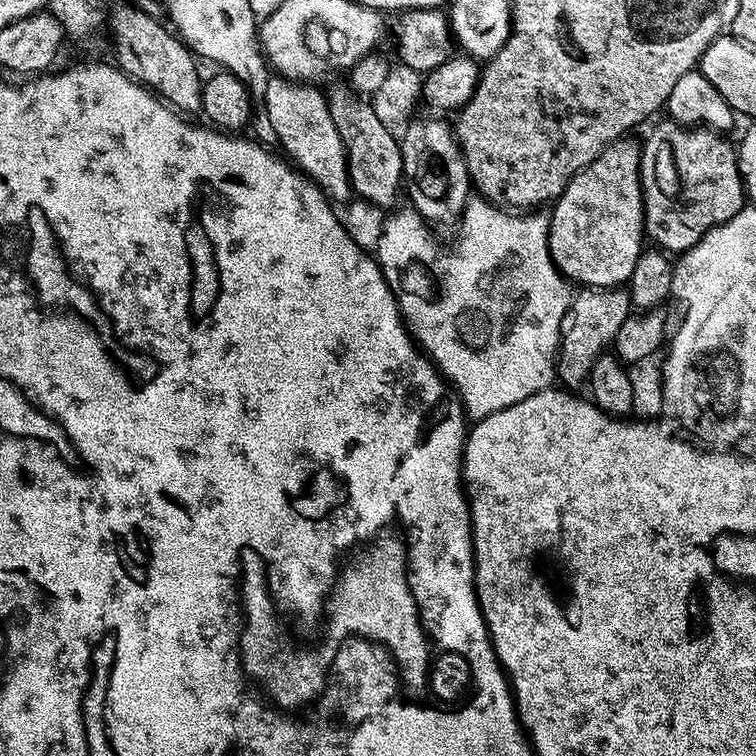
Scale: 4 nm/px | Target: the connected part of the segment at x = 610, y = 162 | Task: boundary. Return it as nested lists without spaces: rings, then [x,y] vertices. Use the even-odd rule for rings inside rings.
[[[621,138],[607,144],[602,154],[594,158],[594,162],[590,162],[590,166],[570,178],[566,190],[554,201],[548,222],[550,254],[557,270],[573,285],[586,288],[619,288],[627,285],[630,274],[634,274],[634,262],[638,262],[646,244],[644,189],[640,186],[641,151],[641,145],[635,144],[632,138]]]

